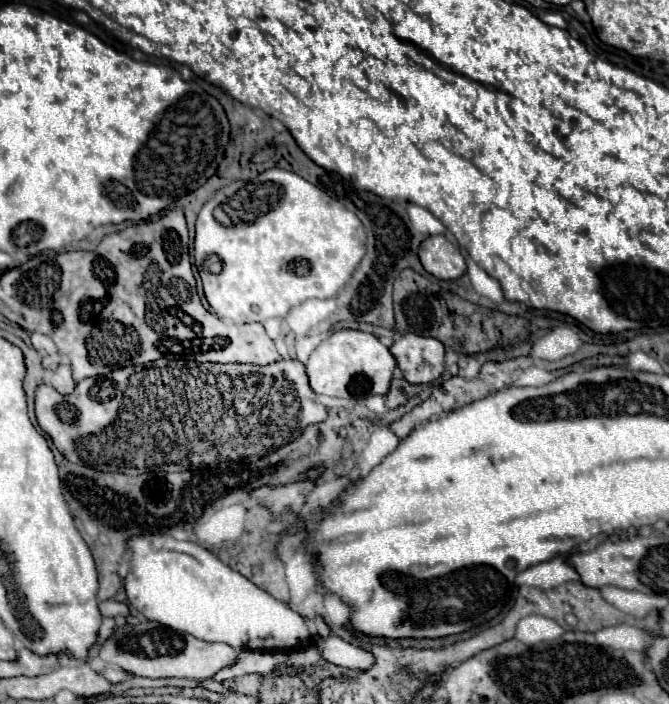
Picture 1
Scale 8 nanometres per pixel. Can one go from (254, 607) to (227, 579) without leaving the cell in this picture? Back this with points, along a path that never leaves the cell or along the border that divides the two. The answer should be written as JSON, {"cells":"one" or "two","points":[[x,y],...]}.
{"cells":"one","points":[[234,600]]}

